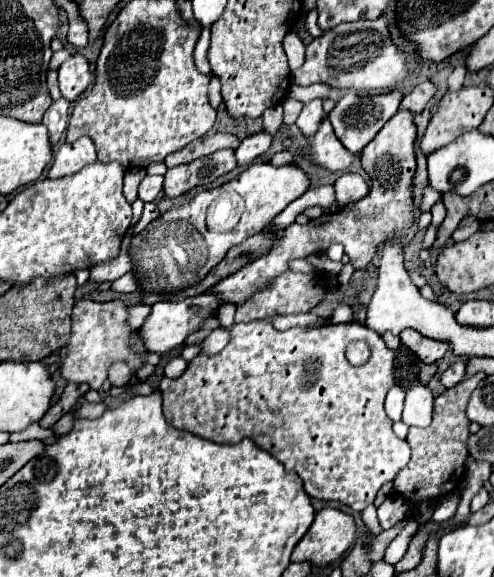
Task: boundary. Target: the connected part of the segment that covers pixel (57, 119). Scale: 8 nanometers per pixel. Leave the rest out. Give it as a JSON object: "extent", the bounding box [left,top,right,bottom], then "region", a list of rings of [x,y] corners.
{"extent":[42,98,70,144],"region":[[[60,98],[60,100],[54,100],[52,106],[46,110],[44,118],[42,118],[42,124],[48,128],[50,132],[50,142],[56,144],[62,136],[62,132],[66,130],[68,126],[68,108],[70,108],[70,102],[66,98]]]}

